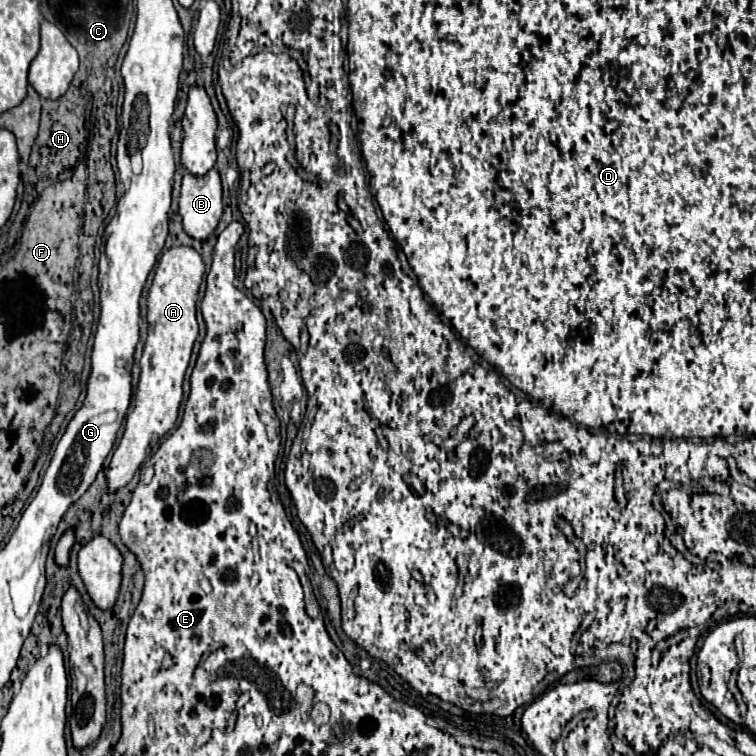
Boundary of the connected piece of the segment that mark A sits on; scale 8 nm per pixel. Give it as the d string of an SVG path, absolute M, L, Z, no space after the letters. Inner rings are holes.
M176 246L166 250L156 266L154 282L148 290L148 338L140 360L142 374L136 390L134 410L126 416L124 436L114 450L106 472L108 494L118 492L134 478L140 464L152 452L152 446L176 424L182 402L182 382L190 362L194 340L198 336L196 302L202 278L204 262L200 254L188 246Z

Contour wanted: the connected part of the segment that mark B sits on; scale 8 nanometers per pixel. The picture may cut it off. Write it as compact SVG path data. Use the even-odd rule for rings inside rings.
M214 168L202 178L184 174L180 216L184 232L194 240L206 240L216 230L222 216L222 186Z

